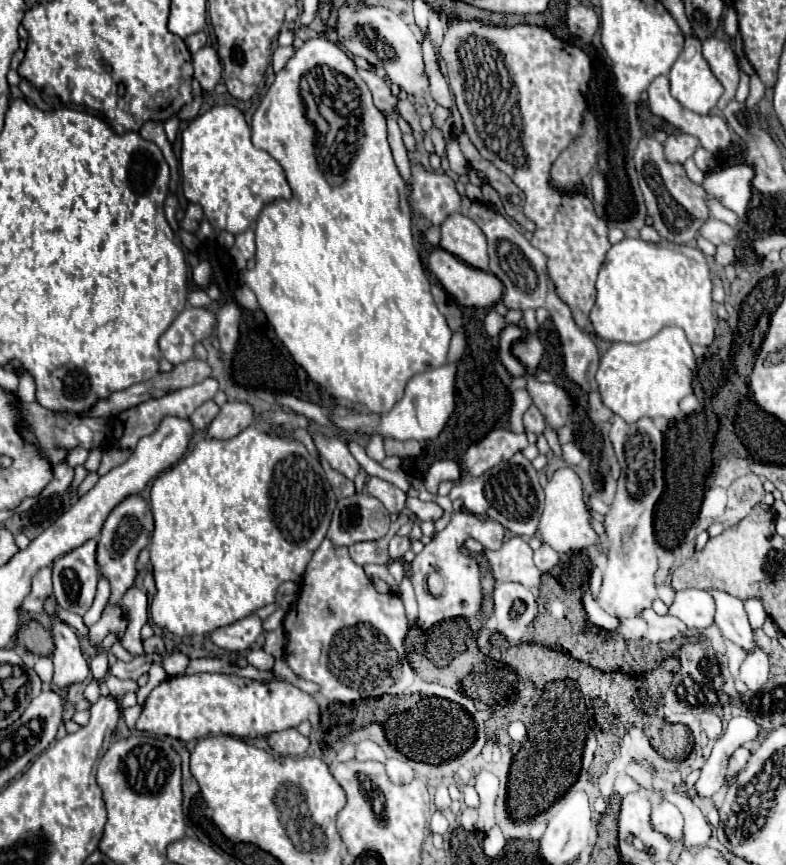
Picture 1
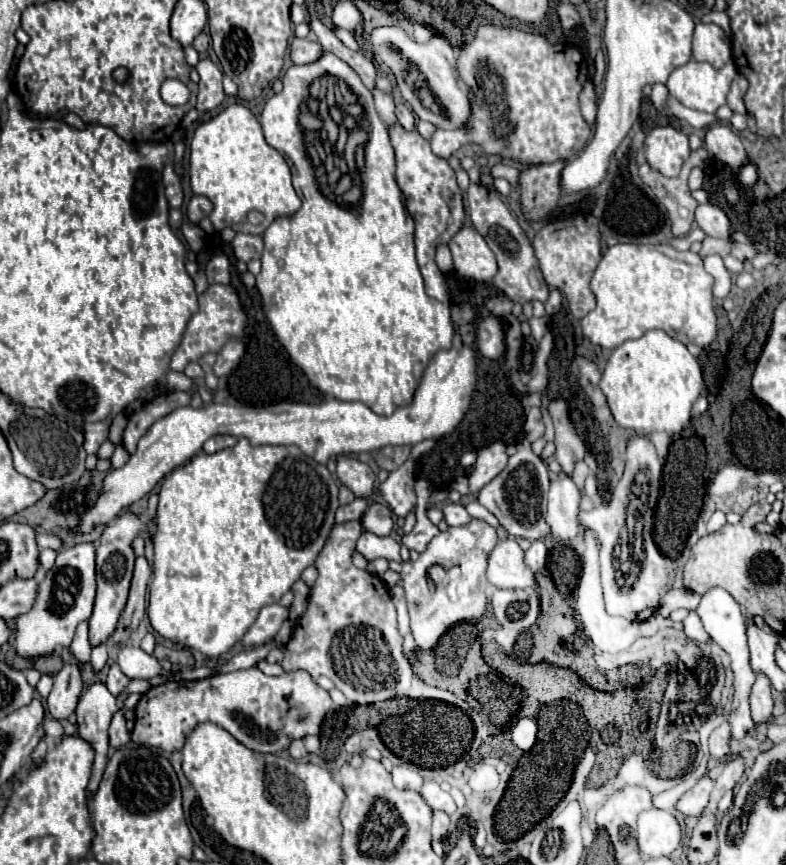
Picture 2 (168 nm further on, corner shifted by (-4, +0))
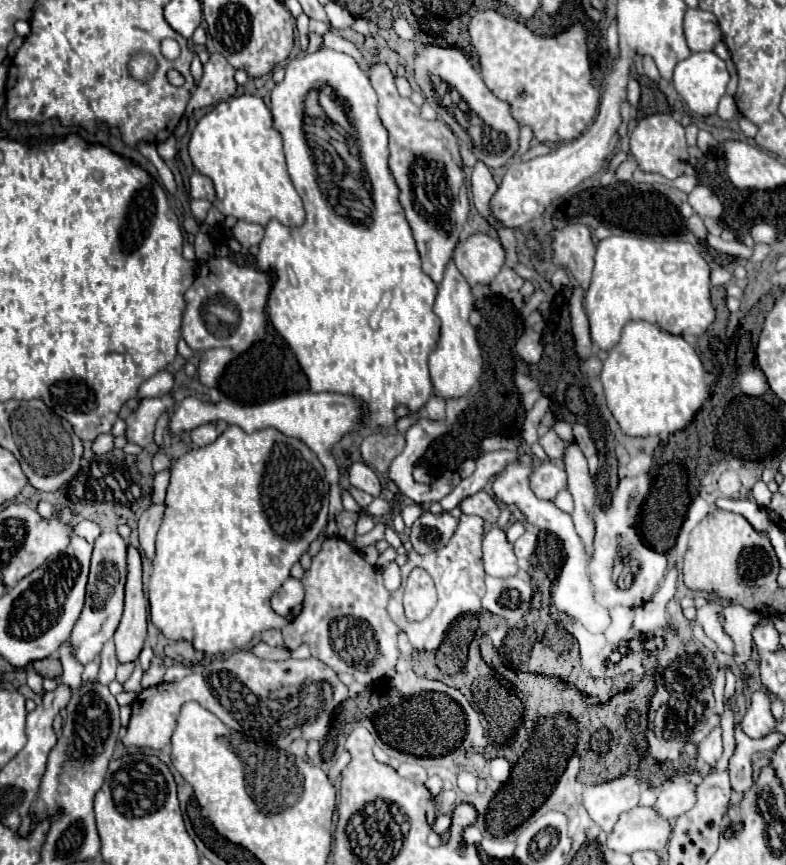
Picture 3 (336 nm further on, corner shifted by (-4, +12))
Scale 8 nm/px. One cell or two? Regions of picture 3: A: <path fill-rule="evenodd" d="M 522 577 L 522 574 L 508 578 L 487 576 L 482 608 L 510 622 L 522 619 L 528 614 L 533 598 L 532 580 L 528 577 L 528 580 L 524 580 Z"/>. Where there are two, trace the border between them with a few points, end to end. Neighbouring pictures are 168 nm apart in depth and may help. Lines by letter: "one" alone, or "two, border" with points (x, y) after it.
A: one

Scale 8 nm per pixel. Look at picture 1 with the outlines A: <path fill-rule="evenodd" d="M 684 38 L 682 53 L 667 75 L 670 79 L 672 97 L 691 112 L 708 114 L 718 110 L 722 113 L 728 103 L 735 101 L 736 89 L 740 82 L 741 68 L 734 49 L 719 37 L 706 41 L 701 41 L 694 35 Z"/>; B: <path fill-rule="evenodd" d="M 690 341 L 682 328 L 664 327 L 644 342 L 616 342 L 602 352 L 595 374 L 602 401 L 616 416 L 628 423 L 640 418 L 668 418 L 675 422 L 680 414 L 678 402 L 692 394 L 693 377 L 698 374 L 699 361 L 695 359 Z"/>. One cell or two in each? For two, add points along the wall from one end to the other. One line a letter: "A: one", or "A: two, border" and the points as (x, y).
A: two, border (702, 41), (701, 54), (723, 88), (717, 100), (716, 109)
B: one

